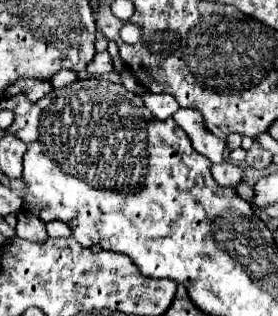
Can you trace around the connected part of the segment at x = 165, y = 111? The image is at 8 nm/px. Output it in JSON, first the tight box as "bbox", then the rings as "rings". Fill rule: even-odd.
{"bbox":[140,92,180,120],"rings":[[[146,92],[146,94],[140,94],[140,98],[142,98],[144,106],[146,106],[158,120],[168,120],[168,118],[172,118],[172,114],[180,108],[180,106],[176,104],[176,100],[174,100],[172,96],[168,96],[168,94],[150,94],[150,92]]]}

